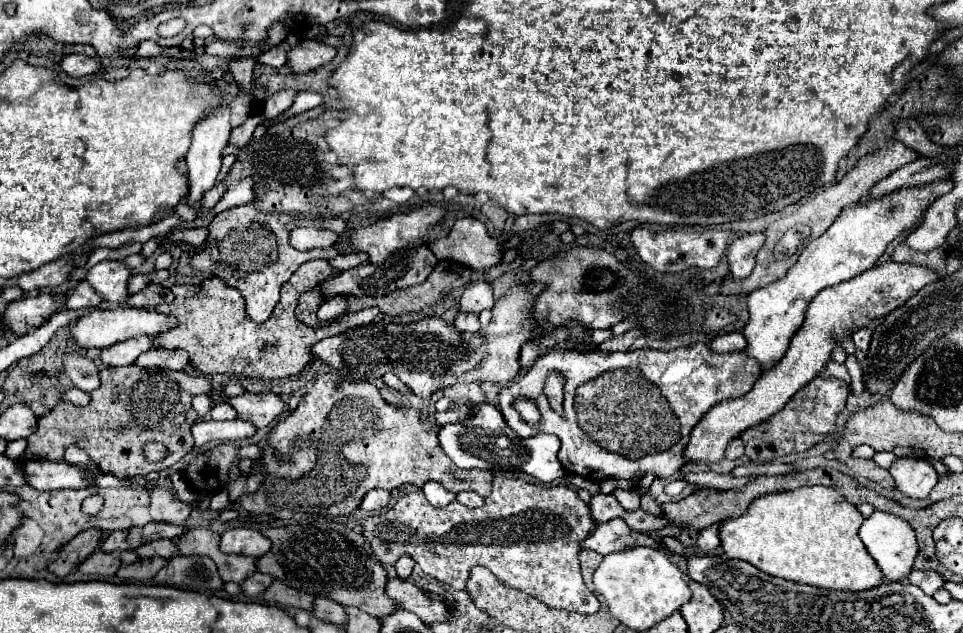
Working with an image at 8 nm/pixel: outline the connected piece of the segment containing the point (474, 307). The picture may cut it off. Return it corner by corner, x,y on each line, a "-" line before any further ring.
476,280
472,284
466,286
466,290
462,292
456,310
458,312
476,312
480,314
484,308
492,308
494,306
494,294
492,294
492,284
490,282
482,282

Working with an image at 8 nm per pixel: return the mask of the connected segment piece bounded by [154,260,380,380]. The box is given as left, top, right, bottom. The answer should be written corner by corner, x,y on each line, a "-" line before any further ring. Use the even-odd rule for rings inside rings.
312,260
302,264
296,274
284,284
282,300
274,308
272,316
256,324
246,314
246,302
236,288
230,288
220,278
208,278
196,286
172,286
176,300
172,304
156,306
162,314
172,314
178,318
178,326
158,334
154,342
162,348
182,348
190,352
190,364
196,366
202,374
242,374
248,378
284,378
290,374
298,374
308,362
312,362
312,346
328,336
342,334
350,328
370,324
374,316
380,312
378,308
364,308
354,314
342,314
334,322
318,328
310,328
296,320
294,308
298,306
300,294
312,290
316,284
338,276
340,272
328,264
328,260

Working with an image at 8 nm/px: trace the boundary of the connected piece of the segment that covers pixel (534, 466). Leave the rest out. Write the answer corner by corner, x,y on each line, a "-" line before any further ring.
474,404
472,418
458,424
442,426
438,440
444,452
454,460
454,464
464,470
470,470
470,468
492,470
492,472
522,470
534,476
542,484
550,484
552,480
566,476
566,470
556,458
560,448
560,440
556,436
536,434
524,440
512,428
508,428
504,414
496,406
490,406
490,404

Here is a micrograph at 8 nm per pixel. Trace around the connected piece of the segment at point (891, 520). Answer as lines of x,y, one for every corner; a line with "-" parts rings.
876,510
860,526
860,538
862,538
864,546
868,548
870,556
876,560
876,564
884,572
886,580
896,582
896,580
902,580
910,574
914,558
918,554
918,544
916,544
916,536
914,536
912,526
906,520
902,520
898,516
892,516
888,512
878,512

